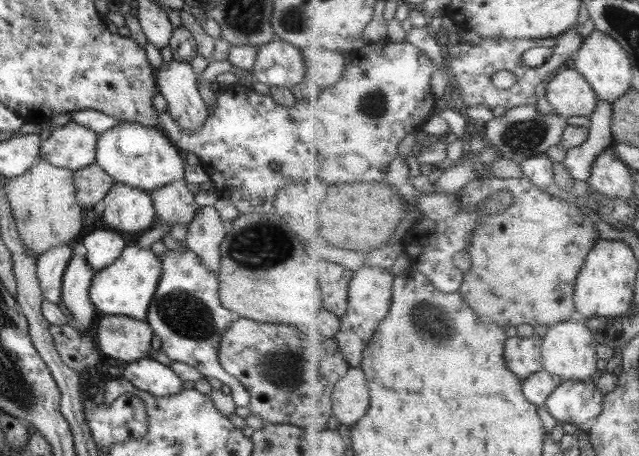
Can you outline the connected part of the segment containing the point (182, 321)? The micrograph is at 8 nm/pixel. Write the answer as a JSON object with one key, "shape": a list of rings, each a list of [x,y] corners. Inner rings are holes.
{"shape":[[[186,246],[181,249],[165,250],[158,254],[160,260],[160,277],[158,286],[153,292],[153,298],[148,305],[144,321],[151,327],[152,334],[159,336],[160,348],[171,360],[175,359],[183,364],[192,366],[200,376],[210,376],[219,380],[221,384],[229,387],[231,398],[235,406],[248,406],[251,404],[248,392],[231,375],[228,375],[219,364],[217,351],[220,336],[229,328],[235,317],[232,312],[223,308],[218,300],[218,273],[210,271],[201,264],[199,257]]]}

